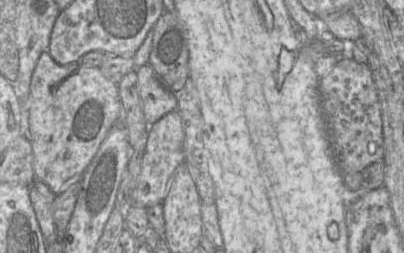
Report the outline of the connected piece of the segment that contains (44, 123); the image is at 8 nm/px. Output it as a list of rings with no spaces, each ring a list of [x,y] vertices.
[[[48,51],[43,52],[31,77],[29,95],[22,99],[23,109],[29,112],[28,139],[33,151],[35,180],[46,184],[58,195],[67,185],[82,177],[110,129],[123,119],[123,106],[118,85],[109,80],[99,67],[79,63],[57,64]]]

